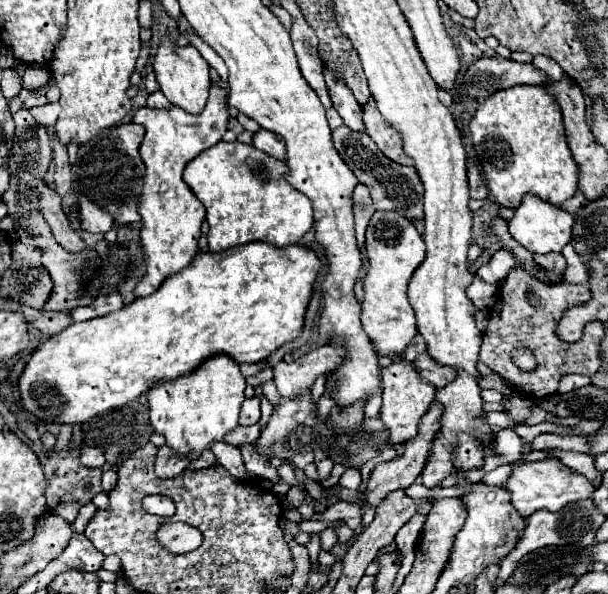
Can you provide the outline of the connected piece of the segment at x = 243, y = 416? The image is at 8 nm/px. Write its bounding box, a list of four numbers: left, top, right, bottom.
[239,398,261,426]

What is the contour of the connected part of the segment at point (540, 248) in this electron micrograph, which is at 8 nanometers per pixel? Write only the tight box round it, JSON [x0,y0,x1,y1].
[509,194,573,254]

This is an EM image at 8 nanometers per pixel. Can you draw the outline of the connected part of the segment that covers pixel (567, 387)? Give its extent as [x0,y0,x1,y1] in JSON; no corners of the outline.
[559,374,591,394]

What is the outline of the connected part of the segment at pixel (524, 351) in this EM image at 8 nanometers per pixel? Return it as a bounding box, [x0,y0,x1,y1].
[513,346,537,372]

